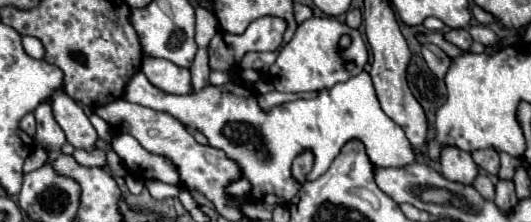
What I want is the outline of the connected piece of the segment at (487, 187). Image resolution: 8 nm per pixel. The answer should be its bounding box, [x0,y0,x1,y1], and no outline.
[473,174,495,200]

